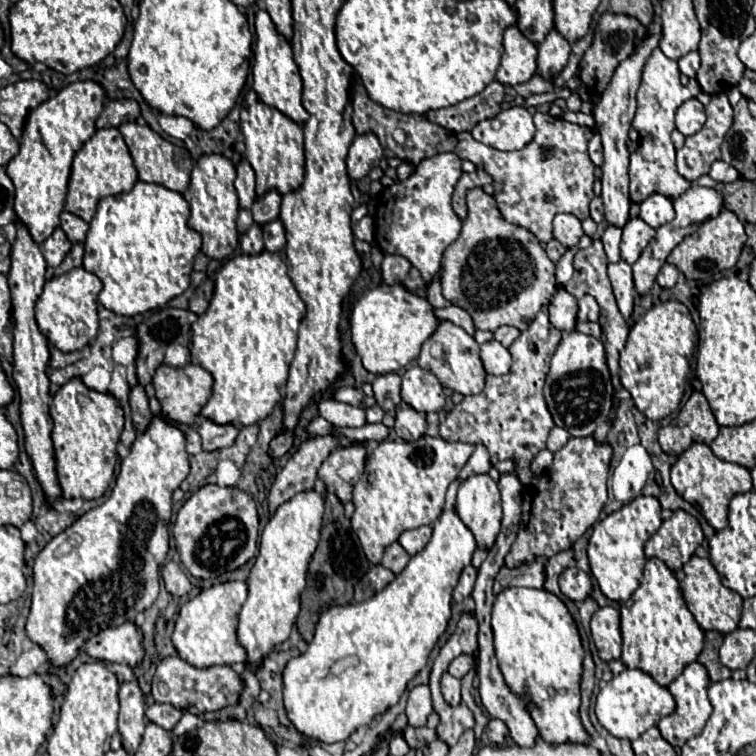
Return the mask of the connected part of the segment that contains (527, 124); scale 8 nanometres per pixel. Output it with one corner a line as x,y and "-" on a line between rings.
506,108
498,116
478,122
471,131
472,136
496,150
520,150
534,136
532,114
526,108

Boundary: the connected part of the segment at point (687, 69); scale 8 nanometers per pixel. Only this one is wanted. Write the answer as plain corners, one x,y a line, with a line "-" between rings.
694,50
694,52
686,54
686,56
682,56
678,60
678,66
680,66
680,72
682,74
686,74
688,78
694,78
696,76
696,70
700,68
700,56
698,56
698,52

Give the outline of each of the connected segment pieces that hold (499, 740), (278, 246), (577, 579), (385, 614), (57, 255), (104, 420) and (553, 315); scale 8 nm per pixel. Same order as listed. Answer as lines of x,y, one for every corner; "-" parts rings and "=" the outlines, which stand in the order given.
490,718
490,722
488,722
486,728
484,728
484,734
486,734
486,738
488,738
490,744
494,744
494,746
504,746
506,736
508,736
510,732
508,732
508,726
506,726
502,720
=
274,220
274,222
266,224
262,230
264,230
264,250
268,250
268,252
282,252
284,246
286,246
282,222
=
566,568
560,574
560,590
564,596
568,596
574,602
586,600
592,592
590,576
586,572
582,572
580,568
=
444,510
434,522
434,532
426,548
412,556
408,566
382,592
358,604
330,606
320,614
308,650
292,658
282,672
284,708
300,734
324,744
348,740
356,728
368,726
374,716
384,714
400,700
406,684
426,666
432,648
448,626
452,590
462,568
470,564
474,550
476,540
472,532
462,524
454,510
=
56,228
54,234
42,242
42,254
46,258
46,264
50,268
58,268
64,256
70,252
70,248
72,248
72,242
66,238
64,230
=
80,378
66,382
54,396
50,406
54,418
54,450
56,470
64,498
100,498
114,479
114,466
118,460
116,446
124,428
124,412
112,394
90,390
=
558,288
550,300
548,310
550,310
550,322
554,328
558,328
562,332
574,330
578,304
572,294
568,294
564,288

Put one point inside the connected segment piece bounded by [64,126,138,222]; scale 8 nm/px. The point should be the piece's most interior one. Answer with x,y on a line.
103,166

